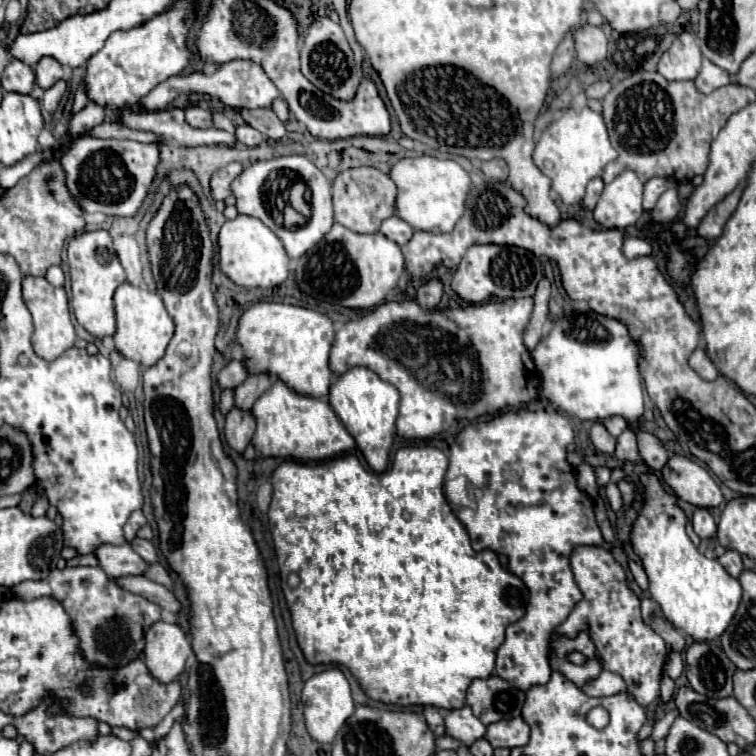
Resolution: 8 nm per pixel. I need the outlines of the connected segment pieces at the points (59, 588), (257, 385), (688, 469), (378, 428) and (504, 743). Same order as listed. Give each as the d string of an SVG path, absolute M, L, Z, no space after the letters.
M100 566L96 568L64 568L52 570L42 582L22 582L14 586L16 598L42 598L52 596L66 606L74 618L74 630L82 642L82 654L100 666L124 666L138 658L144 650L144 632L160 620L160 606L146 602L146 598L120 588Z
M266 374L248 376L246 382L234 390L234 406L240 410L250 410L252 404L258 400L258 396L270 388L270 384L272 378Z
M674 454L662 468L662 476L684 502L700 508L716 508L724 502L720 486L714 482L708 470L686 456Z
M356 366L332 382L328 398L330 406L334 406L334 414L338 414L346 430L354 434L354 440L368 466L374 472L382 472L388 464L390 448L394 442L394 422L398 416L398 400L400 400L398 390L390 382L380 380L372 370Z
M522 716L510 718L508 722L496 722L488 726L484 736L494 748L518 748L530 742L530 728Z

